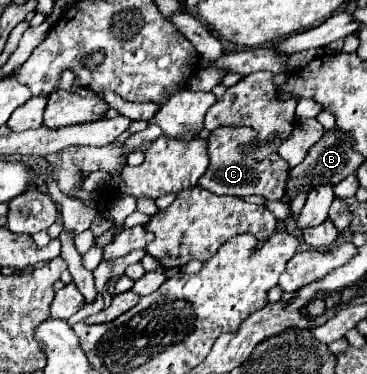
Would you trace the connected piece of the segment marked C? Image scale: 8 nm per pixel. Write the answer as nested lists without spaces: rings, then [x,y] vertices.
[[[218,127],[208,137],[208,155],[210,155],[210,167],[204,177],[200,177],[198,185],[220,195],[260,195],[264,199],[282,199],[284,197],[284,185],[288,179],[288,163],[278,155],[272,153],[266,159],[258,161],[254,159],[246,149],[254,147],[258,143],[256,131],[252,127]]]

